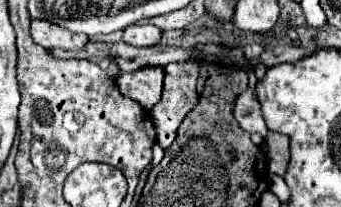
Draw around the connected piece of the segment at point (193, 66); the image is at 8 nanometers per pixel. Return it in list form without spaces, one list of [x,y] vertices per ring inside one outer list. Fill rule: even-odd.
[[[198,62],[188,64],[168,64],[164,68],[162,100],[150,110],[156,128],[156,142],[166,150],[174,138],[176,130],[186,118],[186,114],[198,104],[196,78],[200,72]]]

